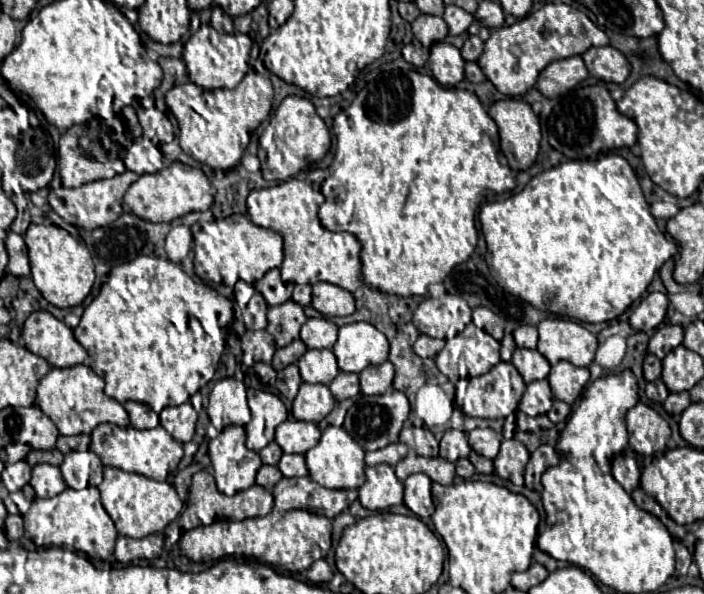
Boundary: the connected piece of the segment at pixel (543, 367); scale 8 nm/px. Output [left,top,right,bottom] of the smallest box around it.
[512,349,550,383]

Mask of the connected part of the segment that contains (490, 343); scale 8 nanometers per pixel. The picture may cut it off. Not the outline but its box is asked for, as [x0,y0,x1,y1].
[436,322,500,383]

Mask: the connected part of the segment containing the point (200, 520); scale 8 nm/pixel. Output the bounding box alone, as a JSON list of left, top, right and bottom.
[180,469,274,531]

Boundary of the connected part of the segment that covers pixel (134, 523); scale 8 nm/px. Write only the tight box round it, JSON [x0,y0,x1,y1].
[98,467,184,539]

